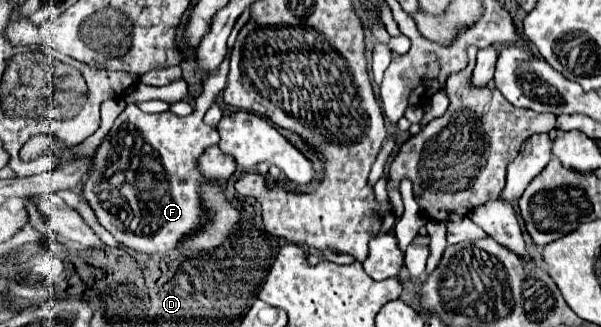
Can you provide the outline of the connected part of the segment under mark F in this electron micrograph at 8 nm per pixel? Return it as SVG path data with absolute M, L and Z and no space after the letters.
M225 61L221 73L207 81L205 93L197 99L195 111L187 117L177 117L171 111L147 115L137 105L129 103L115 119L95 155L95 165L87 177L83 195L99 223L121 245L141 253L165 255L173 251L183 237L201 227L199 183L207 179L195 169L195 157L219 141L217 129L205 125L203 115L211 105L211 99L223 91L227 71L229 65Z

